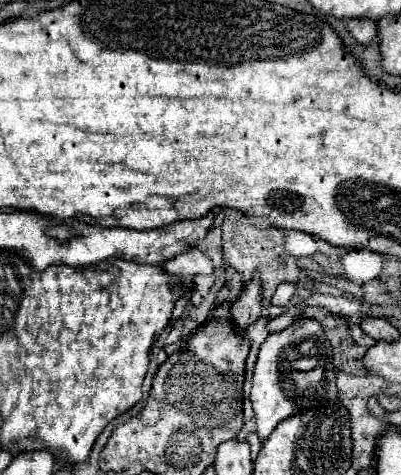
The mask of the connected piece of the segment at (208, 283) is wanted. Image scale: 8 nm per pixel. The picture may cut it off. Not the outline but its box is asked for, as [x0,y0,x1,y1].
[191,276,215,302]

